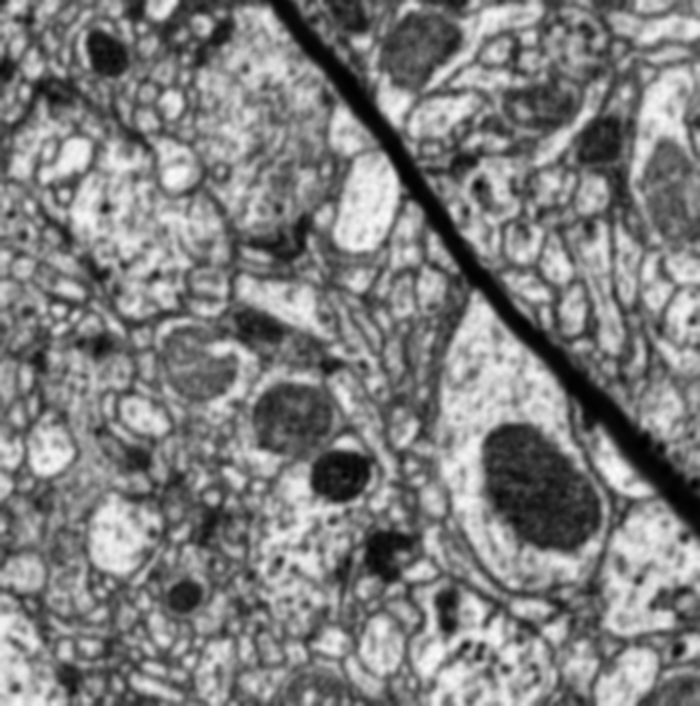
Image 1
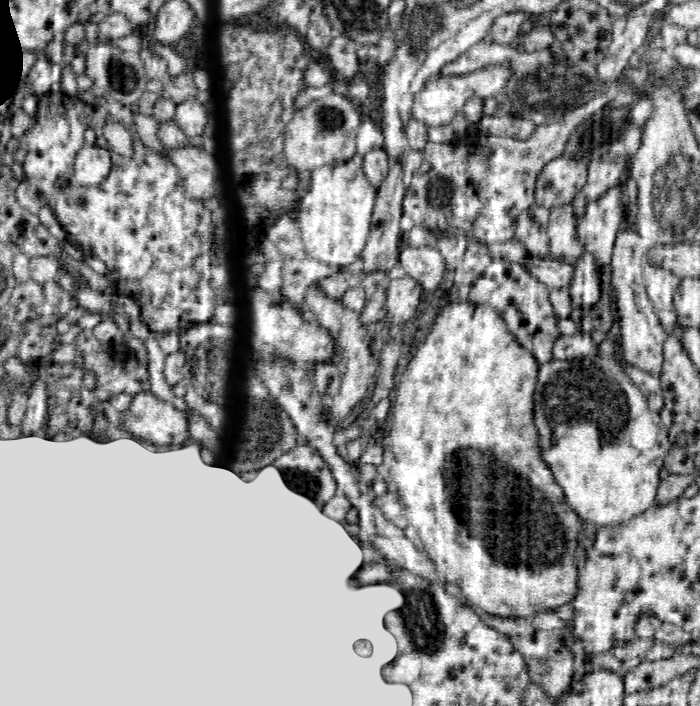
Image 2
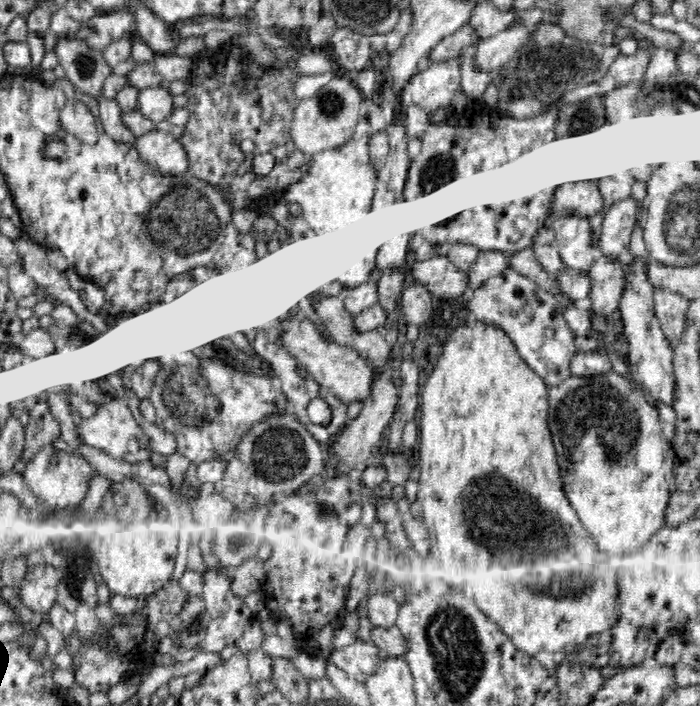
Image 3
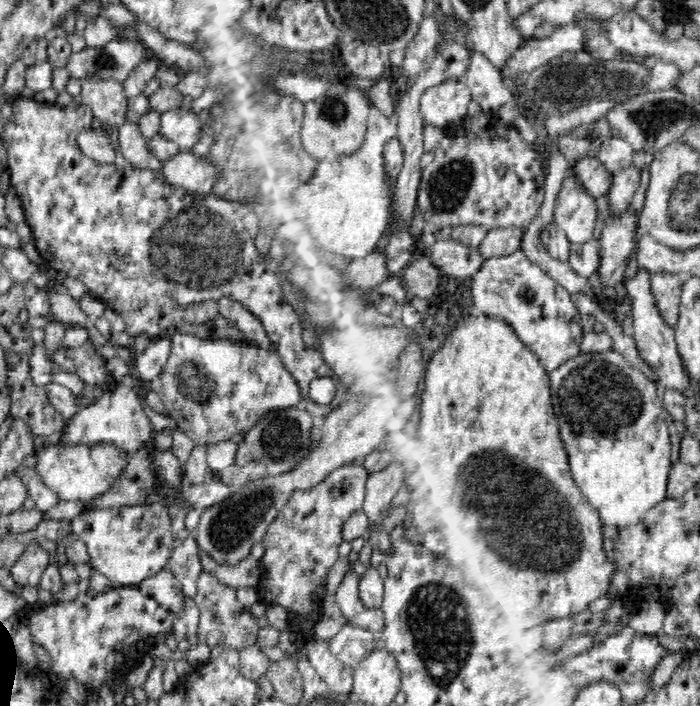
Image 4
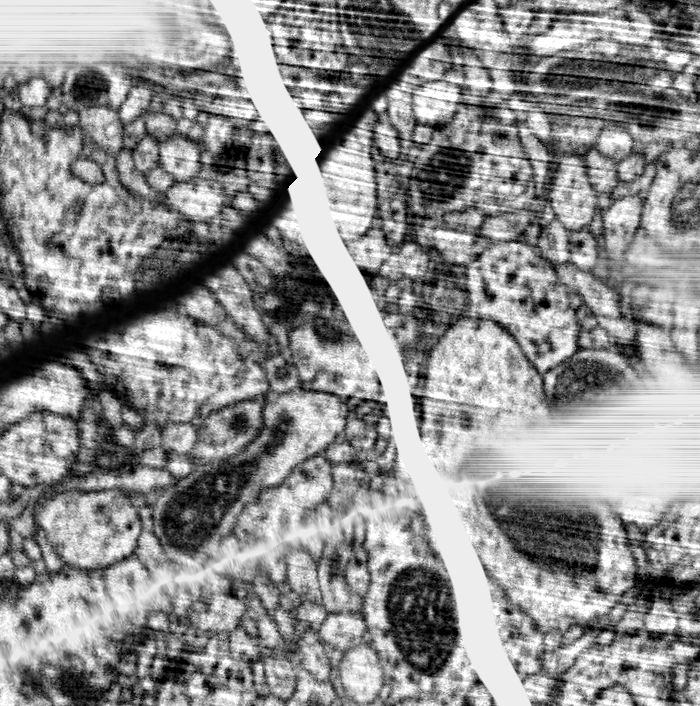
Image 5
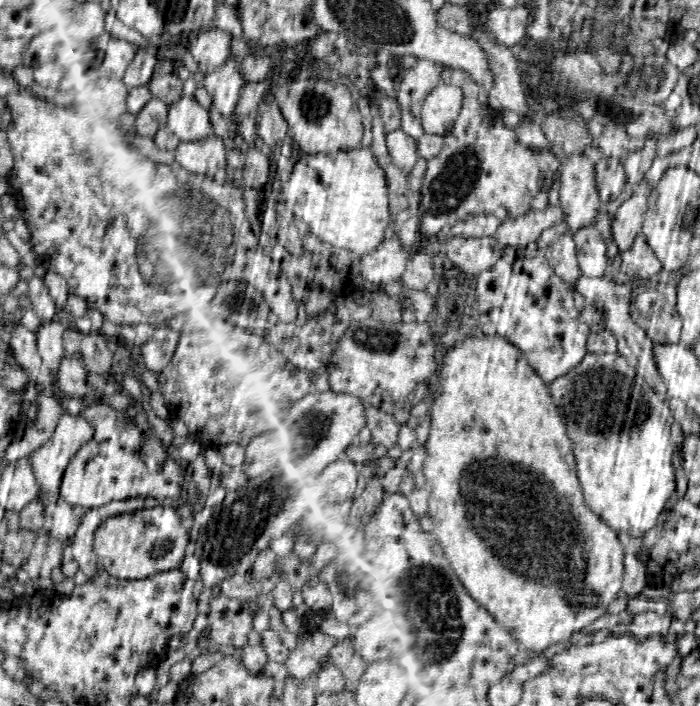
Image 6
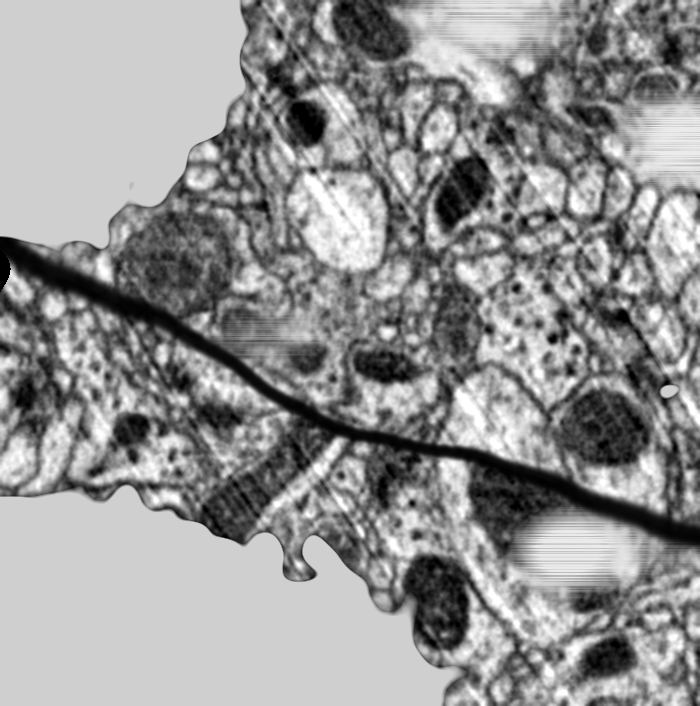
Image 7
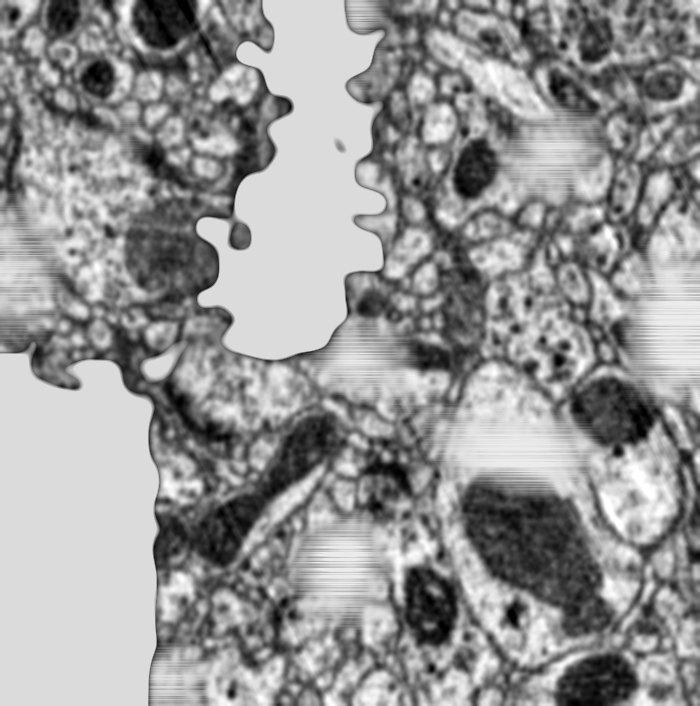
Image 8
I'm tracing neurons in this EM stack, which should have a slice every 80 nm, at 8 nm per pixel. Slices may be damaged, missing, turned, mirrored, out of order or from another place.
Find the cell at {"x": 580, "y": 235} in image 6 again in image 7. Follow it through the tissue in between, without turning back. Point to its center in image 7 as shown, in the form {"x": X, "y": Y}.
{"x": 595, "y": 260}

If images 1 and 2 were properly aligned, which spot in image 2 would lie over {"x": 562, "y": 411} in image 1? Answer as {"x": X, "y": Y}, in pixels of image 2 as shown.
{"x": 521, "y": 433}

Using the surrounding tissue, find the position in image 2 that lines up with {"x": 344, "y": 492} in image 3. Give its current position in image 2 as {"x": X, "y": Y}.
{"x": 313, "y": 468}

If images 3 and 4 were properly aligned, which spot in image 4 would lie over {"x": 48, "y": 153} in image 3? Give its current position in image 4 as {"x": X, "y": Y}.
{"x": 65, "y": 176}

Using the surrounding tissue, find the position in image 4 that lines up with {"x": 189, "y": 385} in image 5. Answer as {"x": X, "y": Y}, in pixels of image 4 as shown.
{"x": 237, "y": 405}

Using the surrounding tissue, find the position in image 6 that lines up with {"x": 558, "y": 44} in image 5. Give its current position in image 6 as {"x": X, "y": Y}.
{"x": 558, "y": 49}

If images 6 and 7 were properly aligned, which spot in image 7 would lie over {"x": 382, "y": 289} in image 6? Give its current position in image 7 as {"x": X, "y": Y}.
{"x": 380, "y": 311}

